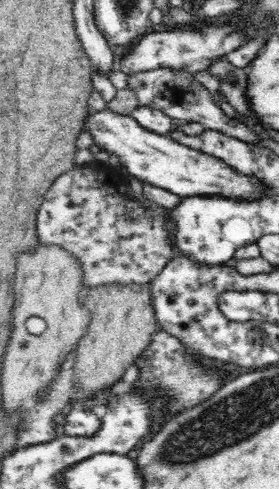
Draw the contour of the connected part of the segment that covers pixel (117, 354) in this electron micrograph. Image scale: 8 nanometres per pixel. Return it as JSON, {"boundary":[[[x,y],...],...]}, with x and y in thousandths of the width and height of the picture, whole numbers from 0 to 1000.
{"boundary":[[[509,581],[297,589],[283,611],[290,624],[326,640],[326,648],[308,687],[269,720],[247,810],[247,822],[265,834],[290,834],[301,822],[337,818],[394,793],[419,793],[459,753],[491,744],[509,720],[538,708],[545,683],[559,675],[545,609]]]}

